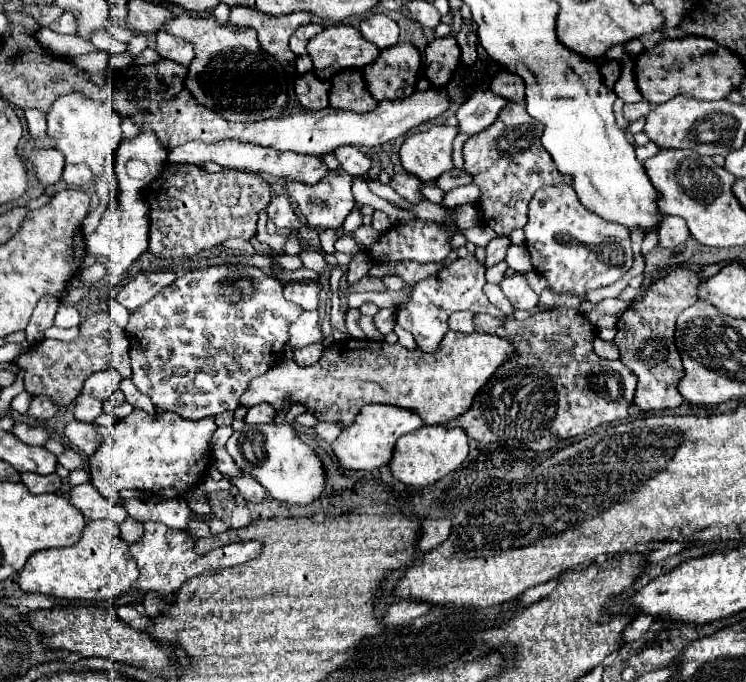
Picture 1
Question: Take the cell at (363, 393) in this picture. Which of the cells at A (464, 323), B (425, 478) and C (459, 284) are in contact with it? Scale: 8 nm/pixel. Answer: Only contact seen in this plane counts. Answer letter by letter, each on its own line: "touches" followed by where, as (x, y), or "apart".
A: touches (461, 331)
B: touches (436, 424)
C: touches (437, 346)

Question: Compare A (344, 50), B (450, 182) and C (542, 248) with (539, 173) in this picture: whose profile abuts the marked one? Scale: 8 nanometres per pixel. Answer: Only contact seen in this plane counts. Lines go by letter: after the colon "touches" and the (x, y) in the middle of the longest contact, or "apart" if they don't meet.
A: apart
B: touches (469, 174)
C: touches (535, 192)

